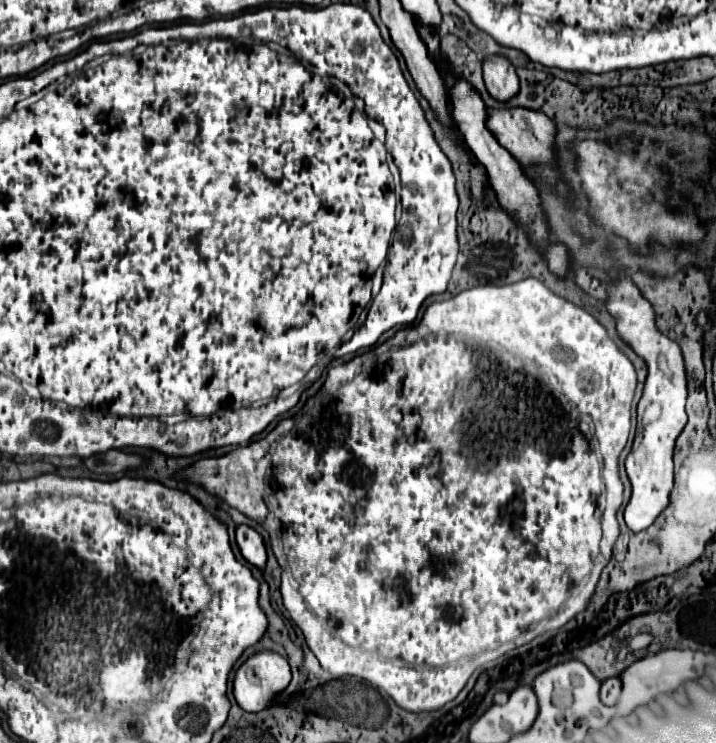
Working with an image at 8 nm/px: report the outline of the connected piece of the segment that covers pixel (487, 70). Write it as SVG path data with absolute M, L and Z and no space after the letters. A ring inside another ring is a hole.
M490 57L484 61L484 83L496 101L510 101L518 93L518 75L508 59Z

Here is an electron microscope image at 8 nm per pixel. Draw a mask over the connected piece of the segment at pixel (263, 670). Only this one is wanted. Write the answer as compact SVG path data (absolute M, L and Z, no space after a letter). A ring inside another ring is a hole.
M262 651L250 657L236 673L234 697L244 711L258 713L272 705L290 683L290 665L284 657L272 651Z

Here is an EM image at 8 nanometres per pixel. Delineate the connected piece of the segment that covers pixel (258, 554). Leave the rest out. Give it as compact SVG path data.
M238 525L236 527L236 543L248 563L252 563L260 569L266 565L266 547L264 547L262 535L258 531L254 531L248 525Z

